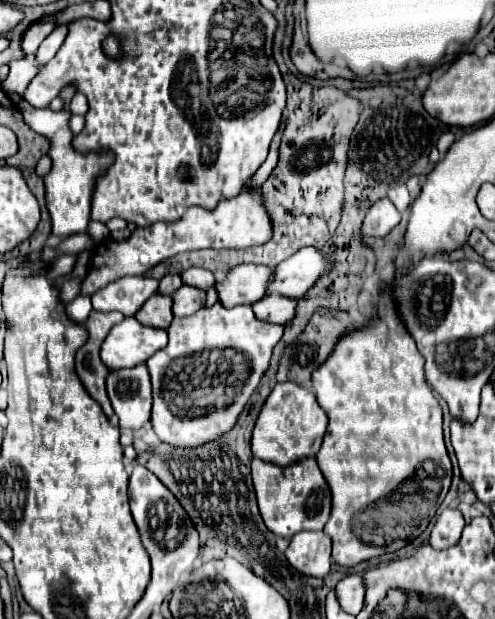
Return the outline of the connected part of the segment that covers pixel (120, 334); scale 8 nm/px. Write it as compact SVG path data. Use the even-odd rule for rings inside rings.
M126 317L122 323L110 329L102 343L100 357L108 369L122 369L146 363L158 349L168 343L164 329L140 325L134 317Z

